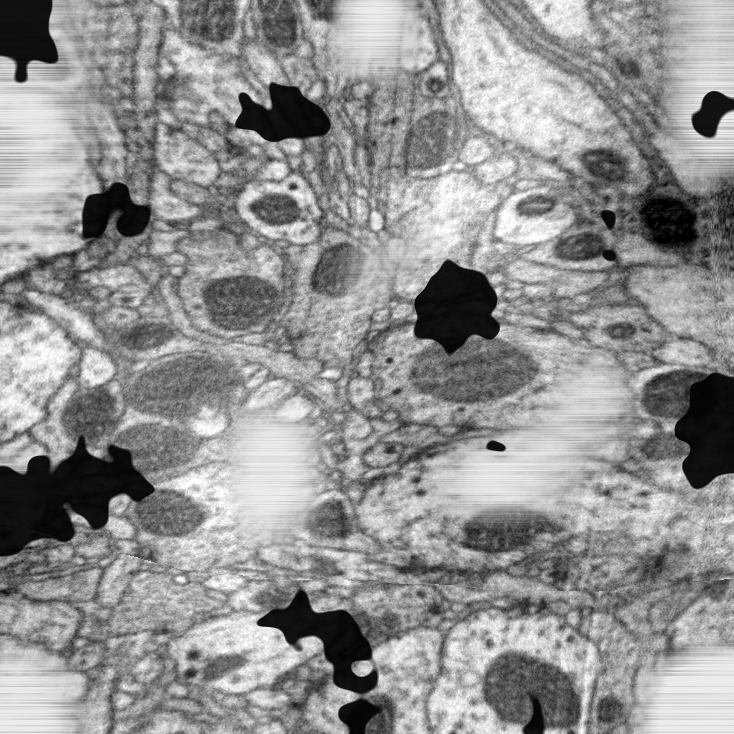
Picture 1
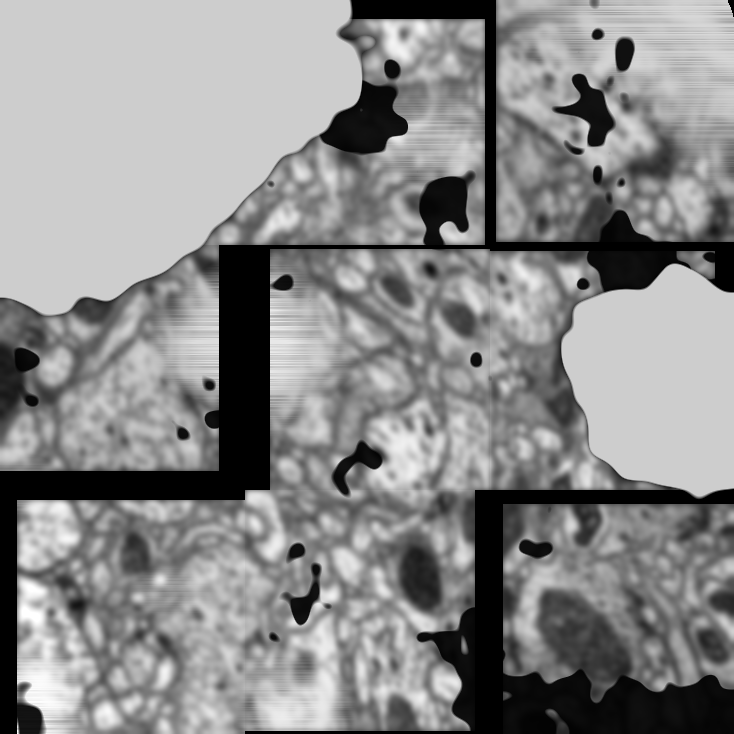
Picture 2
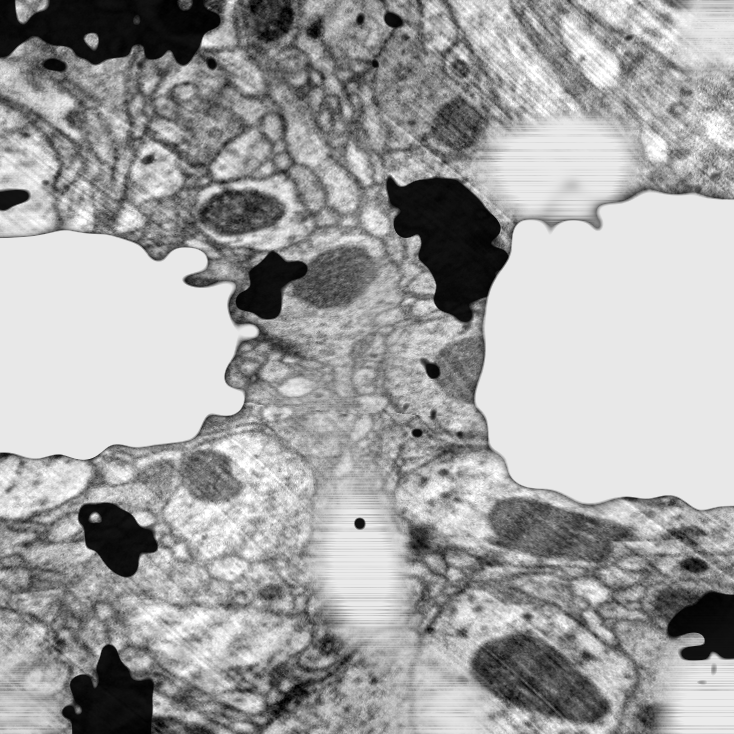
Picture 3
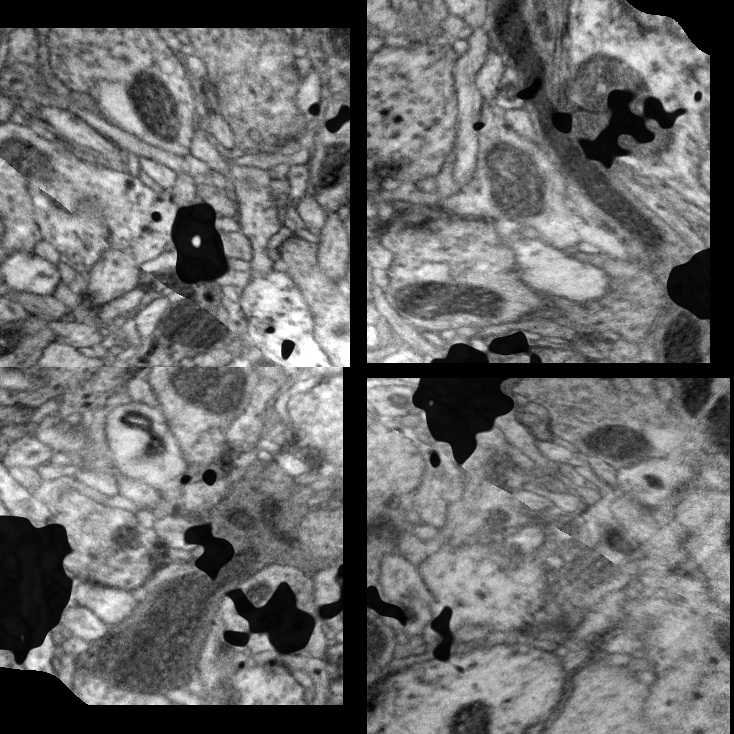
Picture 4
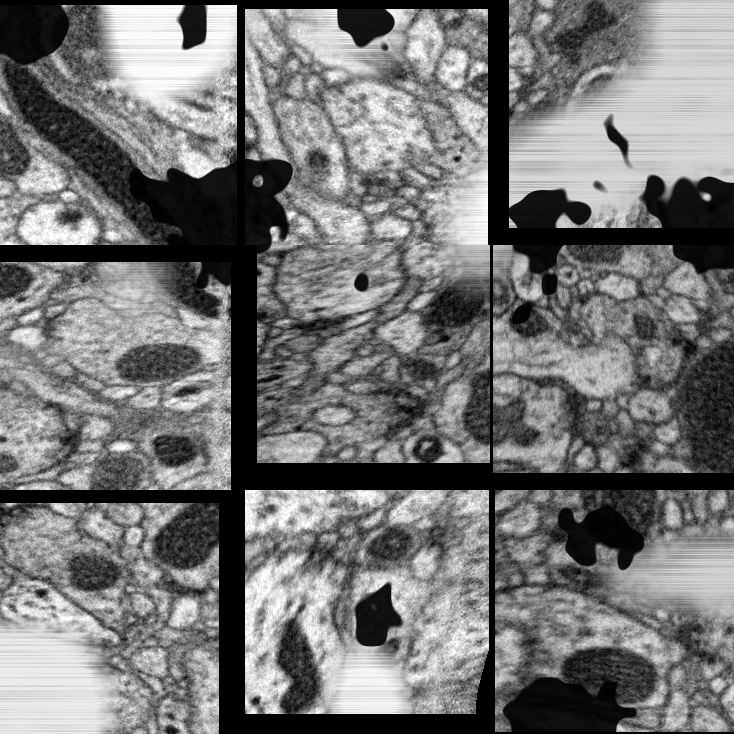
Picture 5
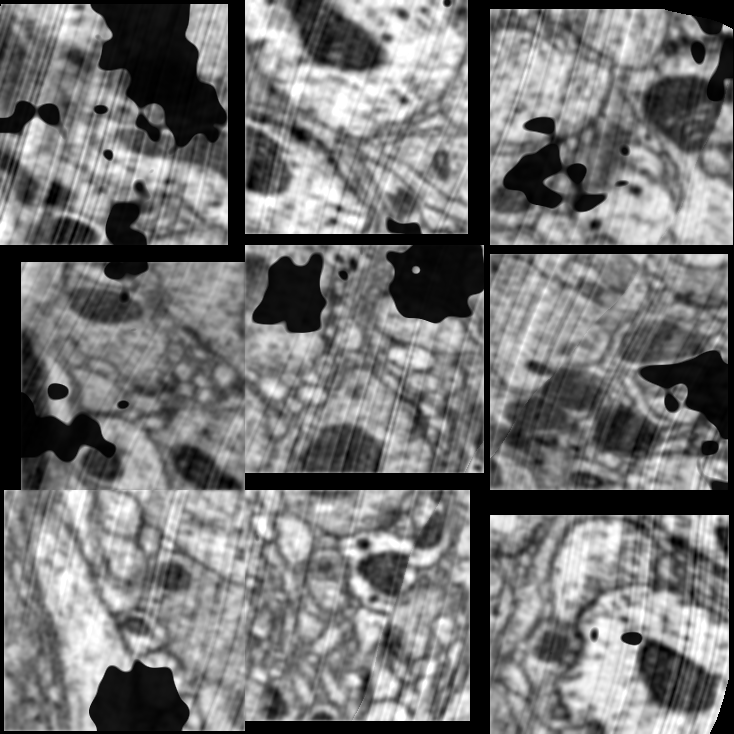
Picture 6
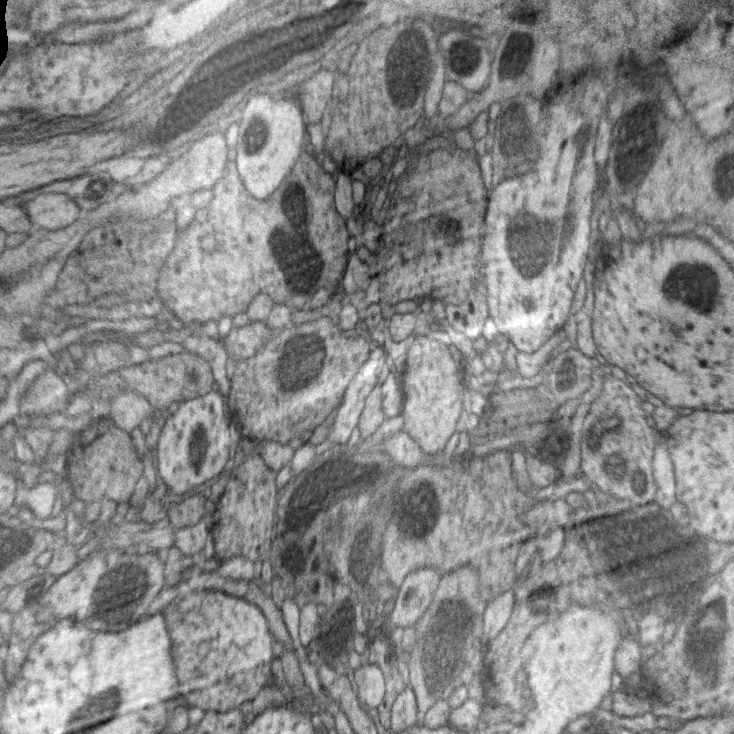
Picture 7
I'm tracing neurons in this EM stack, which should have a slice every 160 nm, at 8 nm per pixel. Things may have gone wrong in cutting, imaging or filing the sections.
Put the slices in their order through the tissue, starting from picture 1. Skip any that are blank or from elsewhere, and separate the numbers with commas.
1, 3, 6, 7, 5, 4, 2

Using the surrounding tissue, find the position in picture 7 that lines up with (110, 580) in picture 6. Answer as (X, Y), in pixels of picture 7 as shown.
(136, 167)

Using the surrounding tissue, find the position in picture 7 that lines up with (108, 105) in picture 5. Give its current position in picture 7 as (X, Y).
(166, 70)

